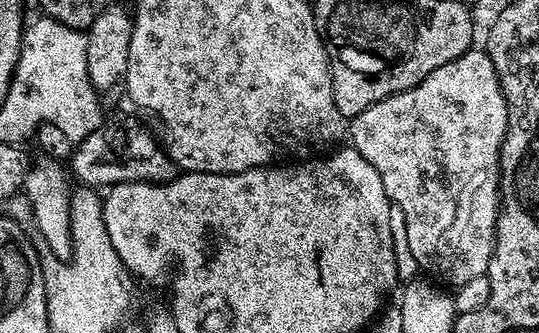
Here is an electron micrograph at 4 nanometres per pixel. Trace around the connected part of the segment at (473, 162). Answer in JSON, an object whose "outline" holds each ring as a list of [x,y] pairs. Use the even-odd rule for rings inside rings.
{"outline":[[[474,46],[459,58],[439,66],[439,70],[431,70],[431,74],[427,74],[427,78],[423,78],[423,82],[419,82],[415,87],[383,98],[375,102],[375,106],[367,106],[367,110],[352,117],[347,124],[347,136],[352,148],[359,154],[363,154],[363,158],[367,158],[367,162],[371,162],[375,170],[379,170],[379,178],[383,178],[383,190],[389,195],[391,203],[399,206],[399,210],[403,210],[403,218],[407,226],[407,246],[411,246],[411,254],[415,254],[418,269],[422,273],[430,272],[430,274],[425,274],[430,277],[438,276],[439,279],[453,284],[452,286],[460,286],[471,282],[471,278],[486,275],[489,271],[493,244],[497,241],[497,210],[501,202],[499,169],[501,167],[501,143],[507,130],[507,102],[503,98],[501,83],[488,51],[481,49],[480,52],[479,48]]]}

